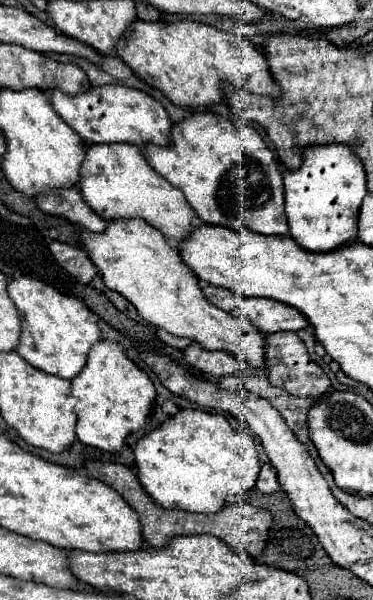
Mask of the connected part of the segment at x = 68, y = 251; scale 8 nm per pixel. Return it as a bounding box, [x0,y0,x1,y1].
[50,241,98,283]

